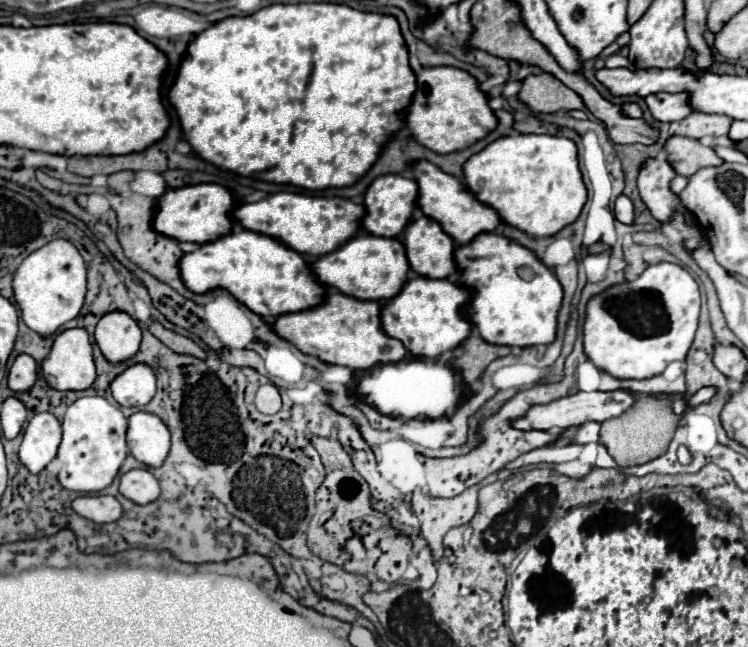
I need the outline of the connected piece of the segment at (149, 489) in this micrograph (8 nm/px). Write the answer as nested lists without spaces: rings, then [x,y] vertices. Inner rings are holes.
[[[134,468],[120,476],[120,494],[136,504],[150,504],[160,496],[160,484],[146,468]]]

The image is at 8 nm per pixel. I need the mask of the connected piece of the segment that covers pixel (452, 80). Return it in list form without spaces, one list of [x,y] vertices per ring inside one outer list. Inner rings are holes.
[[[424,68],[418,74],[418,90],[408,108],[406,126],[428,150],[436,154],[452,154],[488,136],[498,126],[498,118],[472,74],[460,68]]]

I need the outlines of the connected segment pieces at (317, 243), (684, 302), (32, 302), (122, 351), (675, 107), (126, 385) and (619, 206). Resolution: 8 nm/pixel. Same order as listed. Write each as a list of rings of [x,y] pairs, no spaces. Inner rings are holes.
[[[278,192],[260,202],[236,206],[232,216],[246,230],[278,238],[280,242],[288,244],[288,248],[300,254],[306,254],[306,256],[310,254],[312,258],[320,258],[344,246],[348,240],[352,240],[352,236],[356,236],[356,232],[362,226],[362,218],[366,216],[366,208],[362,204],[354,204],[348,198],[338,198],[338,196],[318,197]]]
[[[652,264],[634,282],[604,290],[588,302],[584,352],[598,368],[616,378],[652,378],[674,360],[684,360],[692,346],[700,314],[696,280],[678,264]]]
[[[58,238],[58,240],[48,242],[42,248],[38,248],[36,252],[32,252],[30,256],[24,258],[24,262],[18,266],[18,270],[14,274],[14,298],[20,306],[22,320],[26,322],[28,328],[36,330],[42,336],[54,334],[62,324],[76,318],[84,304],[84,294],[86,294],[86,266],[84,266],[82,256],[74,248],[74,244],[68,240]]]
[[[114,310],[100,318],[94,338],[110,362],[122,362],[136,354],[142,330],[132,316],[122,310]]]
[[[656,92],[646,96],[646,104],[652,116],[660,122],[676,122],[694,112],[688,92]]]
[[[134,364],[126,368],[122,374],[118,374],[110,382],[110,390],[114,400],[120,406],[144,406],[152,400],[156,392],[156,376],[154,370],[148,364]]]
[[[618,196],[616,202],[614,202],[614,214],[620,222],[624,224],[632,224],[634,222],[634,204],[628,196]]]

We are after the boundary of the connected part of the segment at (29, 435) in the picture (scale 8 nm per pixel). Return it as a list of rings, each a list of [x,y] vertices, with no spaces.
[[[50,412],[36,414],[24,430],[24,440],[20,444],[20,460],[32,474],[38,474],[56,456],[58,444],[60,422],[56,420],[56,416]]]

